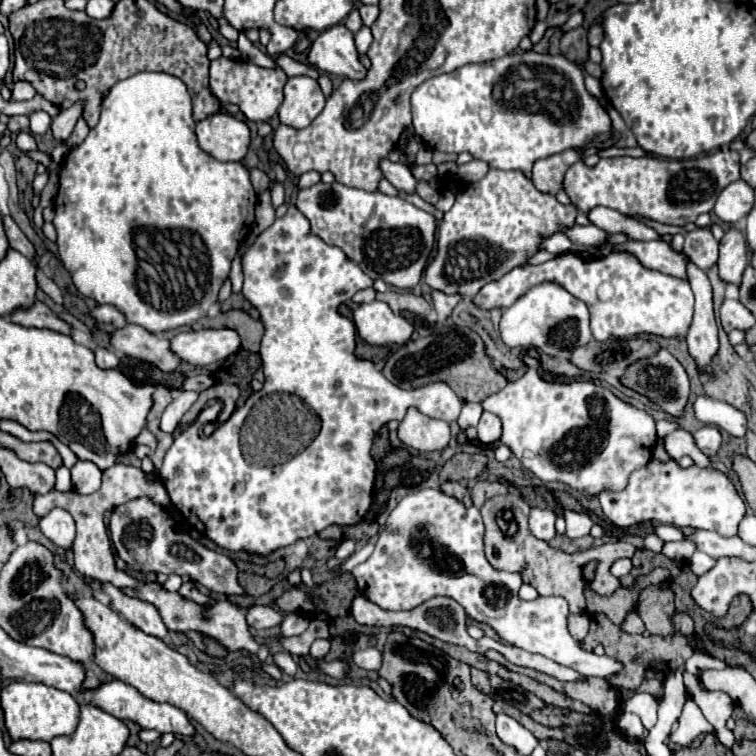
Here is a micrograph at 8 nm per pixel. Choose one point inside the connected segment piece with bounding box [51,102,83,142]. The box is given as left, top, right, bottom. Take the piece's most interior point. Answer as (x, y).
(63, 125)

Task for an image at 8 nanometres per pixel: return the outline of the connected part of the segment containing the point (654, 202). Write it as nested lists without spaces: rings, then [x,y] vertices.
[[[717,150],[701,158],[665,160],[665,158],[601,158],[593,168],[581,160],[567,168],[563,178],[563,190],[571,204],[581,212],[589,212],[595,206],[613,208],[625,216],[643,216],[661,224],[685,226],[695,222],[703,212],[711,212],[719,192],[739,180],[739,152]]]

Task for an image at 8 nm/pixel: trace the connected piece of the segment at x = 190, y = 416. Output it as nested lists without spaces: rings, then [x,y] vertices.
[[[215,384],[215,386],[207,388],[205,392],[199,394],[197,402],[185,412],[181,424],[191,424],[191,422],[197,418],[197,414],[205,408],[205,404],[207,404],[209,400],[221,400],[221,402],[223,402],[225,420],[227,420],[227,418],[233,414],[233,410],[235,410],[237,398],[239,398],[239,388],[237,388],[235,384]]]

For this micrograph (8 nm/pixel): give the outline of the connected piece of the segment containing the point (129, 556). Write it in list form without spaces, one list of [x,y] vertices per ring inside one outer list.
[[[141,496],[117,506],[109,520],[111,542],[117,554],[139,572],[163,572],[187,576],[193,582],[209,588],[219,594],[245,594],[233,576],[233,560],[221,552],[209,550],[197,540],[193,540],[169,514],[163,506],[155,504],[151,498]]]

